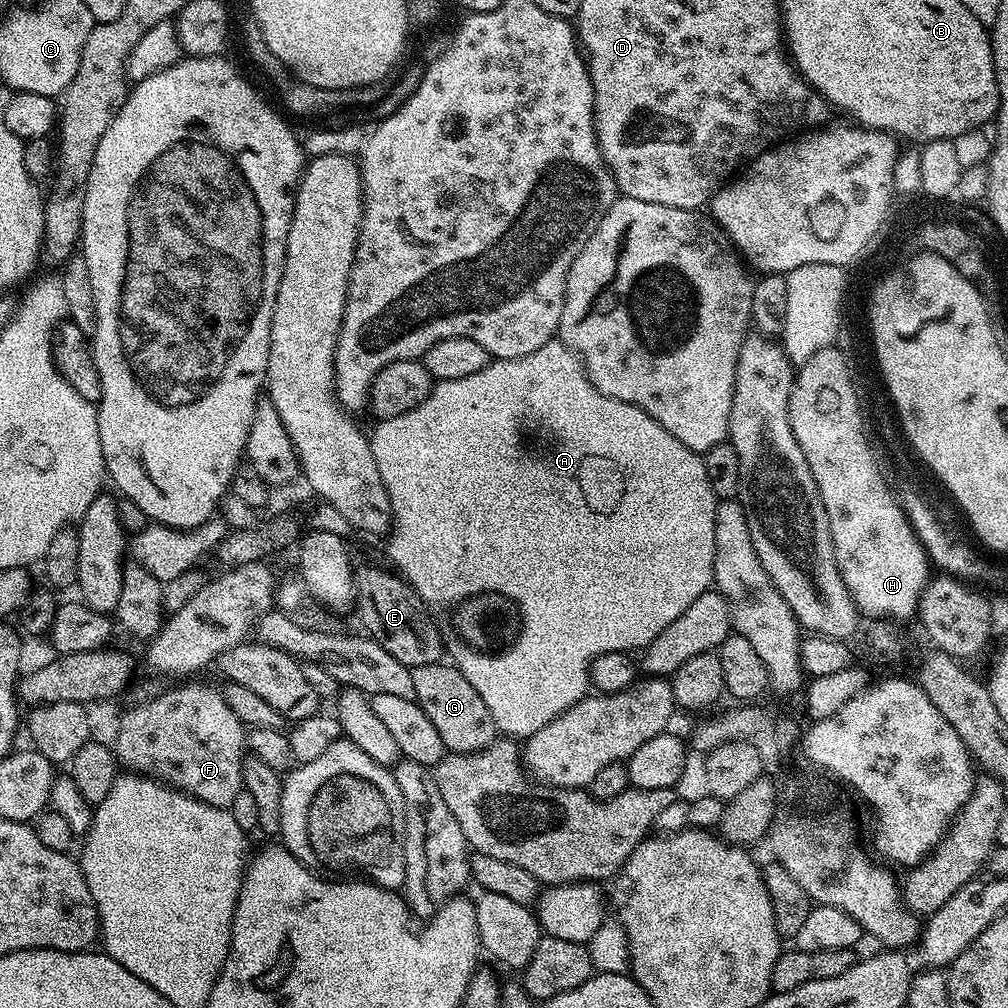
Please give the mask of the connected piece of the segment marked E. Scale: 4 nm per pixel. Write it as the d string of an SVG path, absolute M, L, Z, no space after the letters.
M357 563L355 565L354 608L355 611L360 611L360 620L364 623L363 631L376 640L378 646L382 646L382 650L394 654L394 658L398 658L398 662L402 662L409 670L437 663L443 657L440 655L444 652L444 640L440 637L431 614L428 613L431 612L429 605L421 600L420 595L410 587L407 580L393 574L387 567L385 568L379 568L376 564Z

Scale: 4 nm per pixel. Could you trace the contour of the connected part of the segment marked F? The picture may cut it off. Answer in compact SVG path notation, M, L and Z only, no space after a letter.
M184 682L173 692L164 692L153 700L136 704L120 720L114 751L121 769L144 778L159 780L176 789L177 793L192 796L216 809L231 809L234 798L244 787L242 770L246 759L246 727L227 704L223 691L208 684Z

